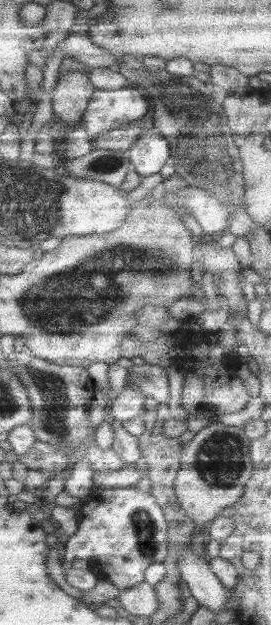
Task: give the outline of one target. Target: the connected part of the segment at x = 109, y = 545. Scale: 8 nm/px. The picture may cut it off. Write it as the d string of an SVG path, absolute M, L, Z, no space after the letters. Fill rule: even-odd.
M137 486L101 490L101 494L93 492L91 496L83 498L83 504L79 508L79 518L81 518L79 532L71 536L69 544L65 546L67 564L73 564L75 560L87 560L91 564L91 570L101 578L101 582L111 582L119 592L141 586L145 582L147 570L153 564L163 564L169 558L171 542L169 542L169 522L165 518L165 512L151 494L137 492Z

